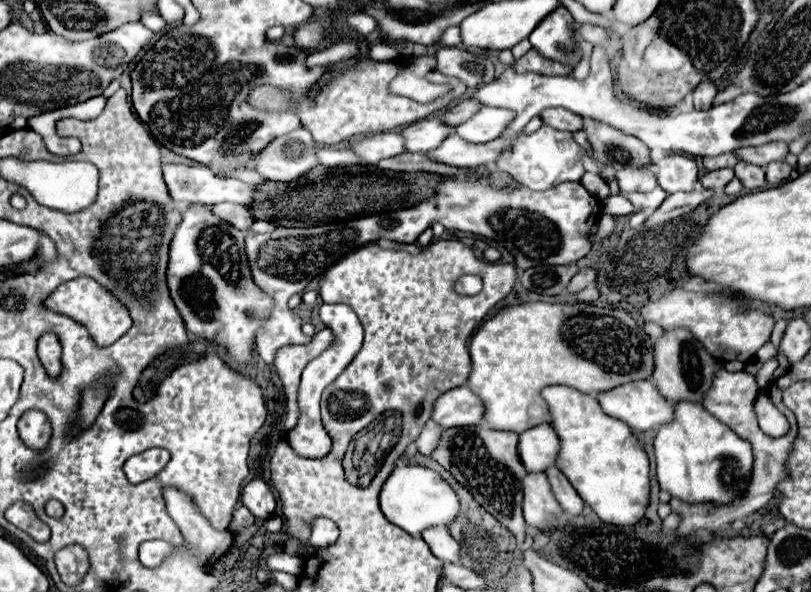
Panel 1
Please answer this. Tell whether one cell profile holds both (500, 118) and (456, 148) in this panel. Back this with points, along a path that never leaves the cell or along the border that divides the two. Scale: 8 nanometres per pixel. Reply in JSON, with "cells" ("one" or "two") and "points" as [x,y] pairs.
{"cells":"two","points":[[454,131],[462,139],[473,144],[484,144],[499,138]]}

